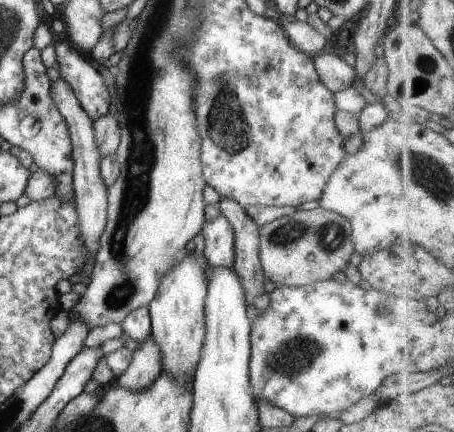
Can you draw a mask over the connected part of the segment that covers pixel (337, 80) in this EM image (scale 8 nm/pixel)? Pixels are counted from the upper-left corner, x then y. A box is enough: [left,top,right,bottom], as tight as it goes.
[312,50,355,93]

